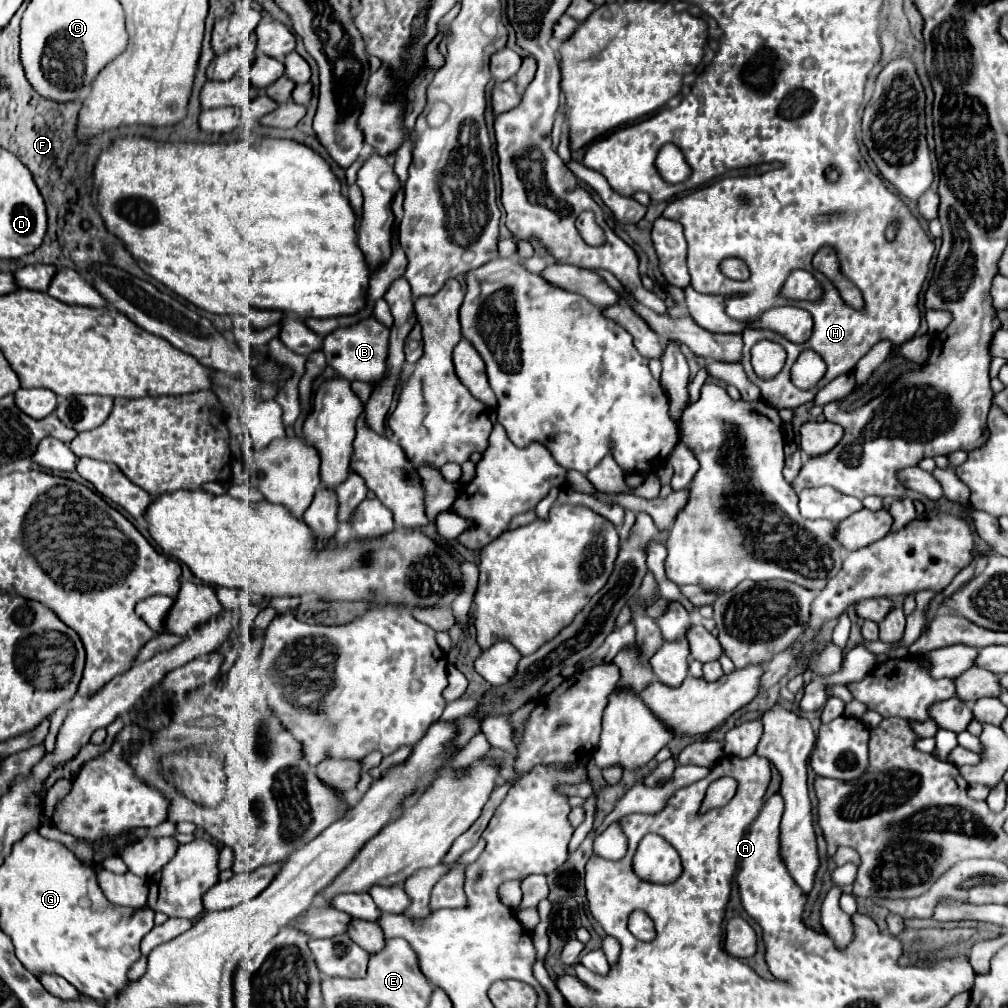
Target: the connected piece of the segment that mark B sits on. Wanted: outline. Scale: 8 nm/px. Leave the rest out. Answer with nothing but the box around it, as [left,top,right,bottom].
[322,316,390,384]

